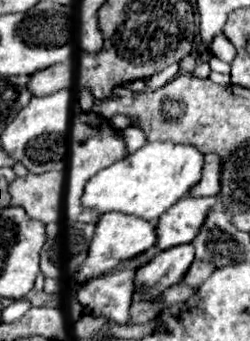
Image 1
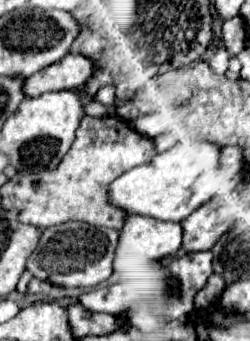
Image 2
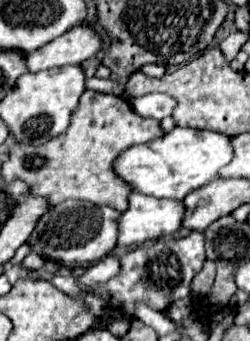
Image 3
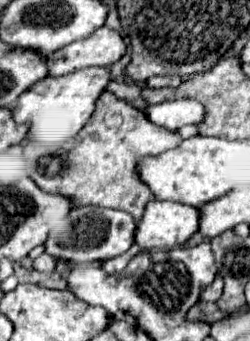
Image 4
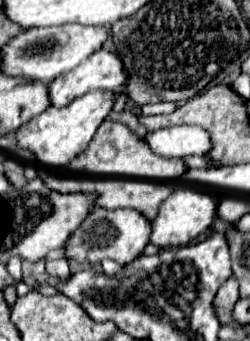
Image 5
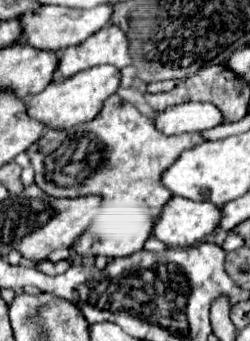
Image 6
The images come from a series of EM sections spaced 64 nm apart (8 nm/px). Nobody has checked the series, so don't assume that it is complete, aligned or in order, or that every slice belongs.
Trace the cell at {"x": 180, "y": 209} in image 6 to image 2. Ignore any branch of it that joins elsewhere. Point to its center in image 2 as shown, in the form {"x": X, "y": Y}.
{"x": 142, "y": 241}

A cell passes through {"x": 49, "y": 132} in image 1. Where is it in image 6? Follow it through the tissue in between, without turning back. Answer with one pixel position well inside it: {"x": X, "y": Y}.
{"x": 68, "y": 102}

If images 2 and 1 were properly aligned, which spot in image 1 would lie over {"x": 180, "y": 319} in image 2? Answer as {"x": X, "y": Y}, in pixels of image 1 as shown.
{"x": 159, "y": 314}

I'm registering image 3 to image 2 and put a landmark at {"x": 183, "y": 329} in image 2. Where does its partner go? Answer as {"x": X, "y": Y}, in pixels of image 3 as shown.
{"x": 176, "y": 309}

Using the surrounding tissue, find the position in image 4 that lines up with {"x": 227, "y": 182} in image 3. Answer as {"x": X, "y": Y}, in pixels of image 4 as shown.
{"x": 236, "y": 191}

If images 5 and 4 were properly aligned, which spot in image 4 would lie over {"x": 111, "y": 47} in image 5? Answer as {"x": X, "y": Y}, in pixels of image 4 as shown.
{"x": 119, "y": 22}

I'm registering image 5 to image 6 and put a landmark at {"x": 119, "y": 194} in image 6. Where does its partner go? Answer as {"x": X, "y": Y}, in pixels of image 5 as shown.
{"x": 126, "y": 189}

